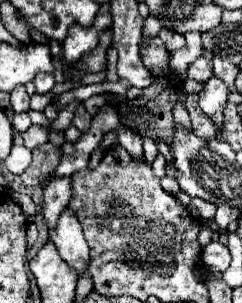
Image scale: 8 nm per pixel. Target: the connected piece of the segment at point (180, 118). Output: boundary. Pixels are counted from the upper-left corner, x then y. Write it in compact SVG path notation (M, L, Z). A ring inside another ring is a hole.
M176 102L174 104L174 122L176 124L182 124L184 128L190 128L190 118L188 118L188 112L186 112L186 108L184 108L184 104L182 102Z

